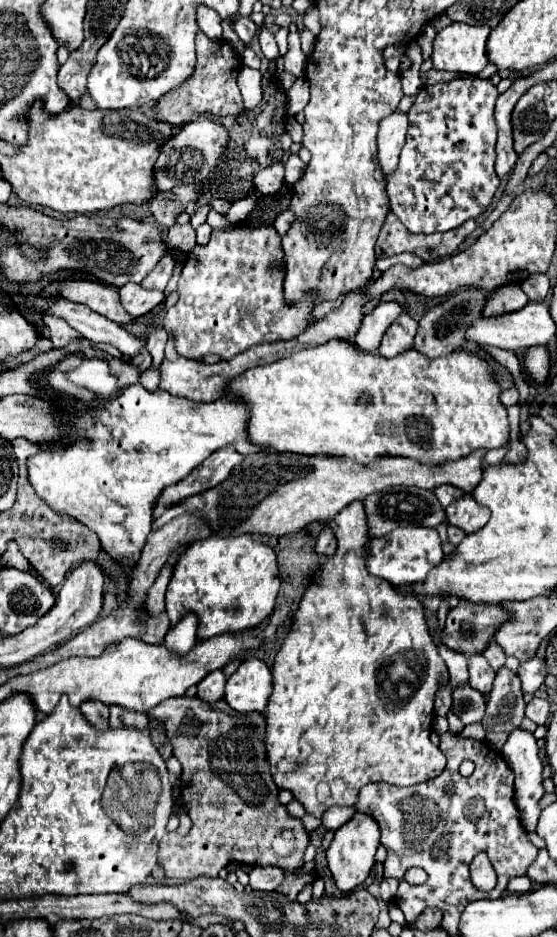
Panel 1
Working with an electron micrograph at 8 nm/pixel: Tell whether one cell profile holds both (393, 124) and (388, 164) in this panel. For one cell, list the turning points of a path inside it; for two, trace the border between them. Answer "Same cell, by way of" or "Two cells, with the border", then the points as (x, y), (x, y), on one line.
Same cell, by way of (386, 137), (387, 163)

